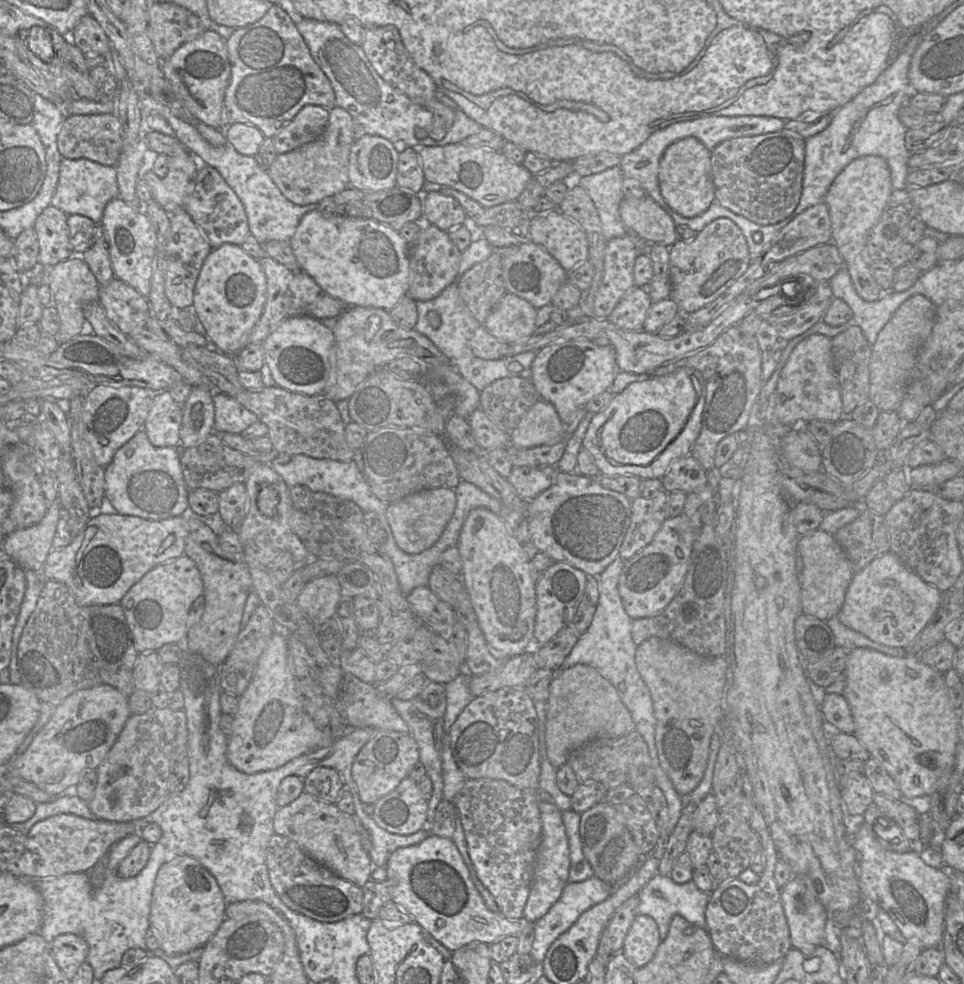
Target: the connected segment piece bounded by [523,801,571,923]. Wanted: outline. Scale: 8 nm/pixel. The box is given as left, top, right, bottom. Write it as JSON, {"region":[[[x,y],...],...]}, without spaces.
{"region":[[[538,801],[542,822],[541,843],[536,852],[530,893],[524,908],[523,917],[532,923],[543,917],[558,901],[569,882],[571,868],[570,850],[561,811],[553,803]]]}

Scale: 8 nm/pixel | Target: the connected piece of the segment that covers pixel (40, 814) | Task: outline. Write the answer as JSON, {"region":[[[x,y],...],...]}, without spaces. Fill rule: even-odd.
{"region":[[[73,790],[69,793],[63,793],[55,796],[54,799],[46,803],[36,803],[34,815],[25,822],[7,824],[27,836],[34,824],[58,814],[73,814],[83,818],[98,819],[89,809],[87,803],[82,801]]]}

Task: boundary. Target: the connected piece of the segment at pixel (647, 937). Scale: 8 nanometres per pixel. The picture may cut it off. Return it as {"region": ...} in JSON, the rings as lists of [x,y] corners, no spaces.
{"region":[[[637,914],[625,937],[622,951],[636,968],[640,968],[653,958],[661,942],[655,920],[649,915]]]}

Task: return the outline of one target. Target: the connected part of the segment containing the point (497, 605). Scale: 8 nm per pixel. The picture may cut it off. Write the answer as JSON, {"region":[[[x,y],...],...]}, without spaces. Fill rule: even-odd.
{"region":[[[479,507],[471,510],[457,542],[462,558],[461,580],[469,593],[476,619],[492,654],[508,659],[540,645],[534,637],[536,591],[530,559],[498,514]]]}

